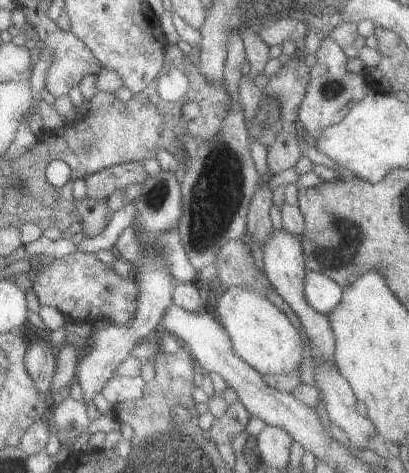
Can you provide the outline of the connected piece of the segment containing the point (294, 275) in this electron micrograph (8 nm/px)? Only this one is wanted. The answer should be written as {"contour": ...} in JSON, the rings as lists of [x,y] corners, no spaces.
{"contour":[[[273,228],[267,236],[267,240],[261,244],[261,262],[263,262],[263,272],[265,272],[271,288],[283,298],[283,302],[295,312],[297,320],[301,322],[301,328],[309,338],[311,356],[315,358],[315,362],[331,362],[333,352],[335,352],[335,338],[329,328],[329,320],[325,314],[317,314],[303,298],[303,278],[305,278],[307,270],[305,270],[301,240],[283,228],[281,230]]]}

